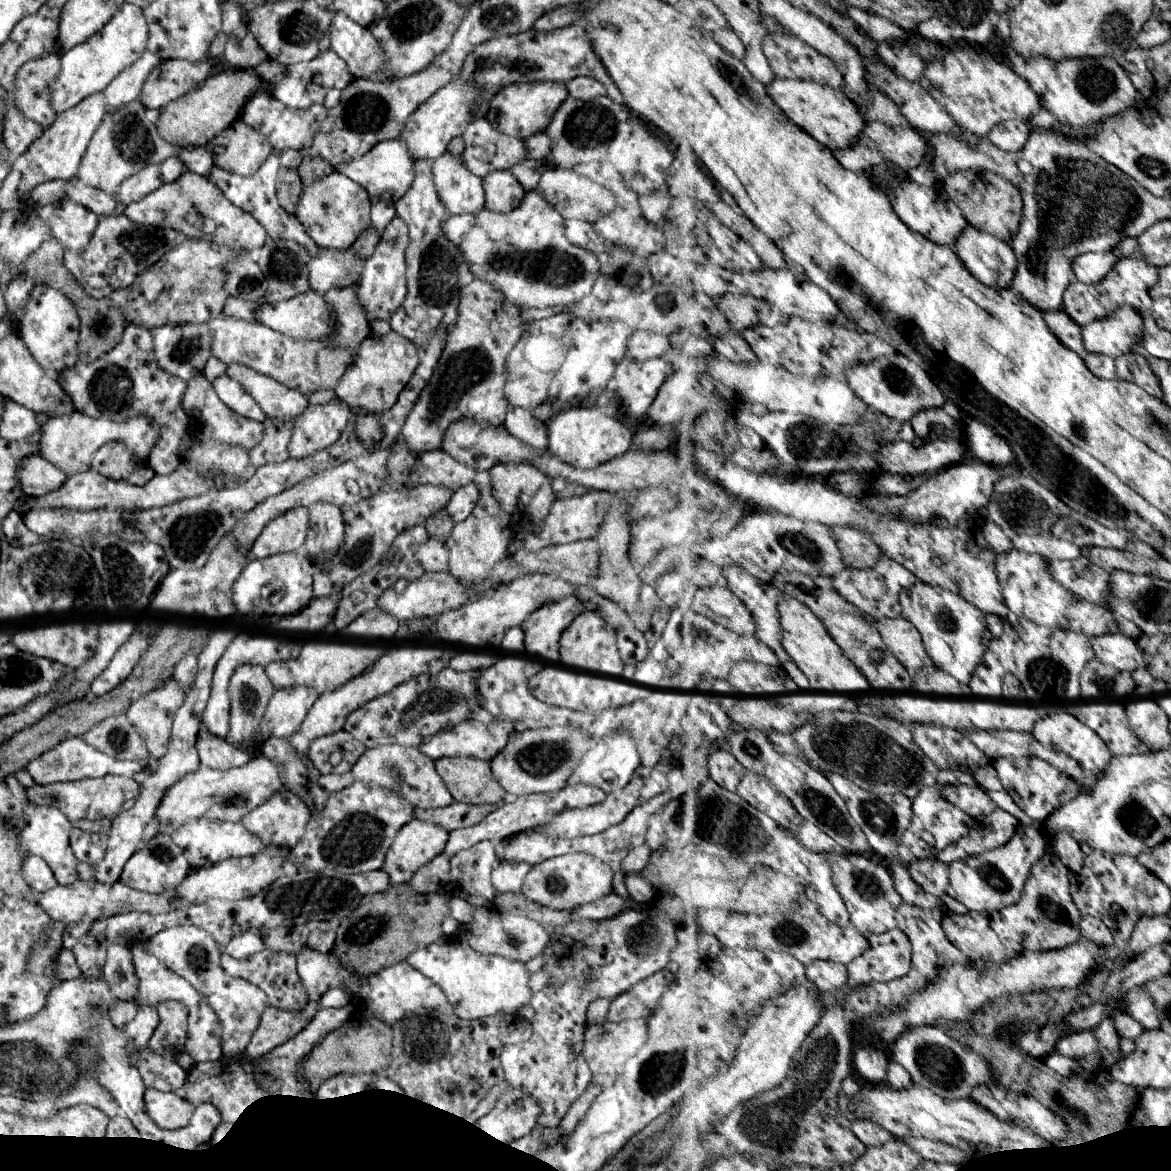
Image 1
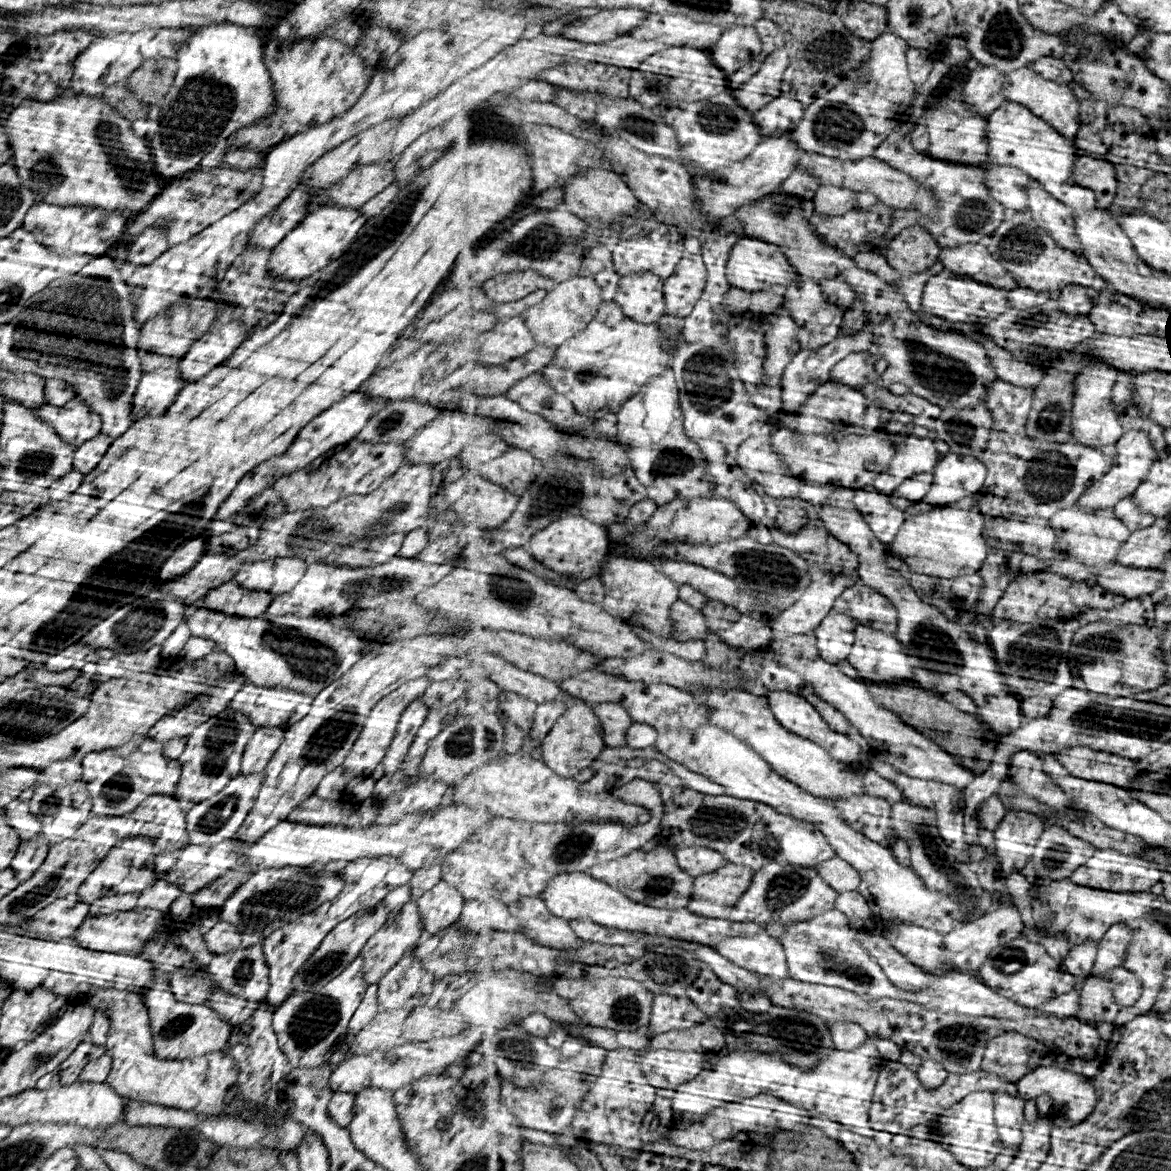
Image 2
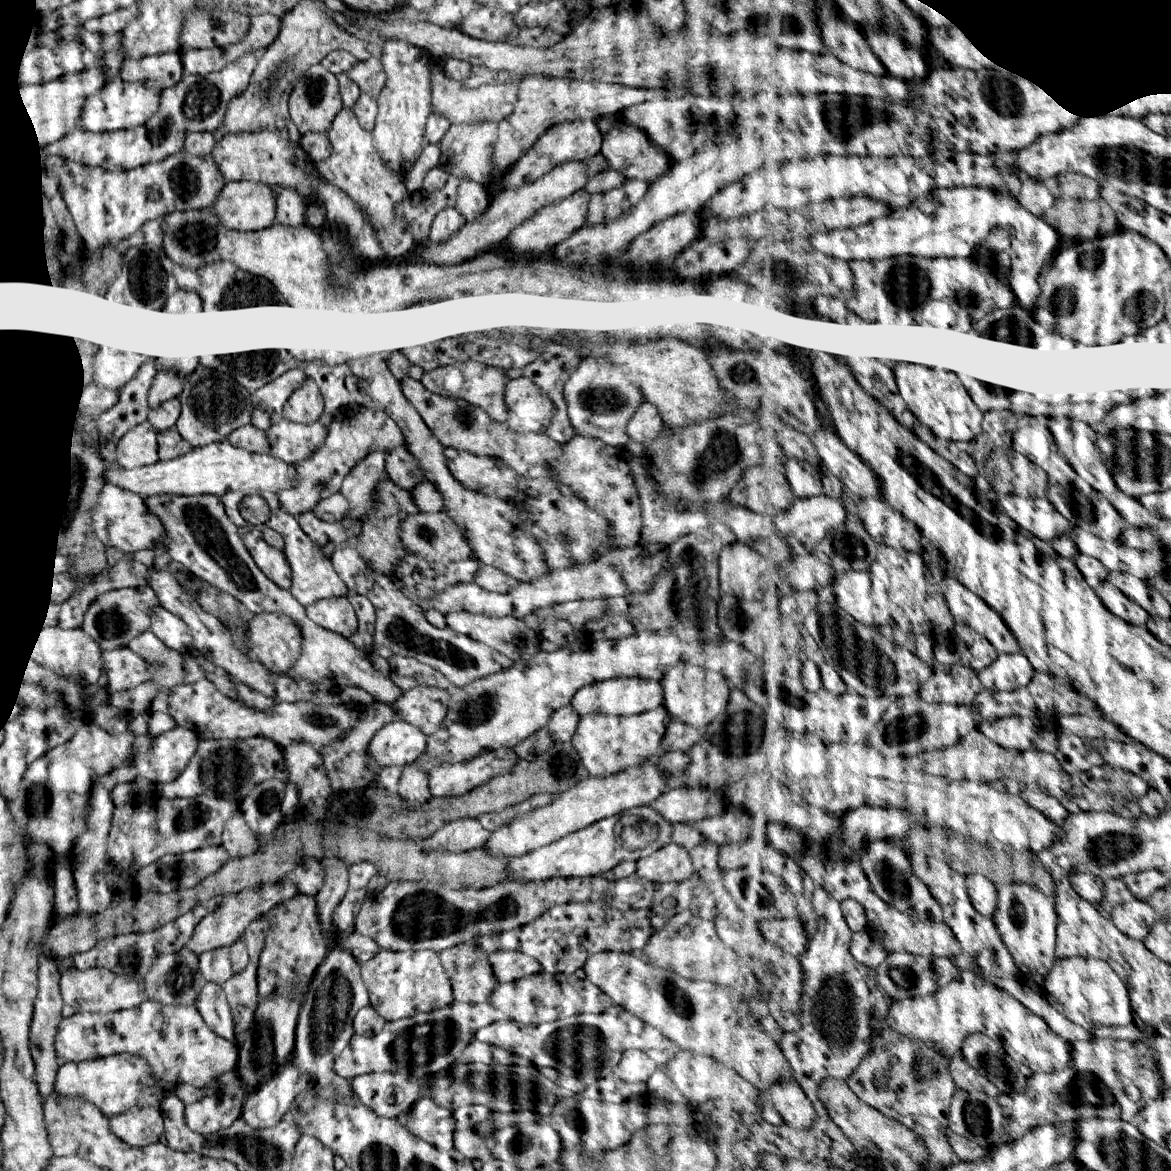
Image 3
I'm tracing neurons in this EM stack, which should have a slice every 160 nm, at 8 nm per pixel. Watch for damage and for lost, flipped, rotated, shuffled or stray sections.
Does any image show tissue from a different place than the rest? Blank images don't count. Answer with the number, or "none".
none

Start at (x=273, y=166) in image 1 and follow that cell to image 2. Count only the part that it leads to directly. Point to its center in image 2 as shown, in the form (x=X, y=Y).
(x=810, y=369)

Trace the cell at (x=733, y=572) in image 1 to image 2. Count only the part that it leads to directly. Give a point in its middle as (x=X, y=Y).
(x=414, y=714)

